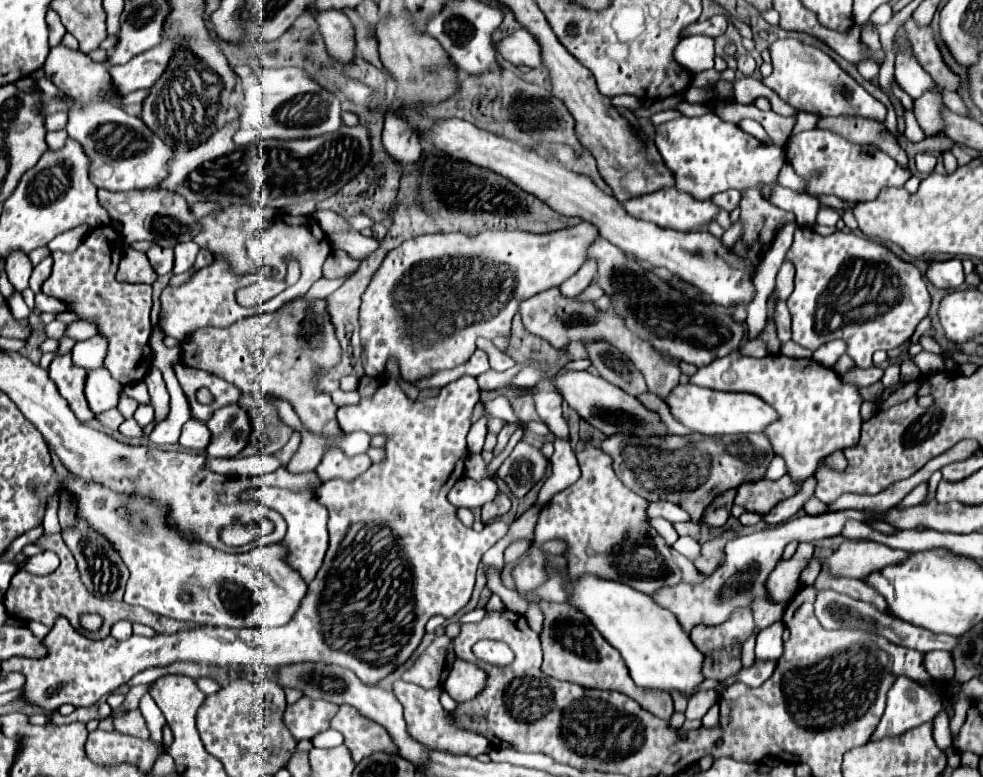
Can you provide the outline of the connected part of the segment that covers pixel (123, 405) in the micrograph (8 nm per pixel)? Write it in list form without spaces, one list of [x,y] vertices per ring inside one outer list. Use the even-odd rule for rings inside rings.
[[[123,394],[119,399],[119,405],[117,406],[117,409],[123,415],[125,420],[127,420],[133,418],[137,407],[138,403],[134,399],[131,399],[130,397],[127,397]]]

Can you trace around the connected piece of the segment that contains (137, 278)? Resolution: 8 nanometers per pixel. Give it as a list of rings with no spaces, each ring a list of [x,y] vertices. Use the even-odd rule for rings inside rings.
[[[127,249],[117,271],[117,281],[121,283],[153,283],[157,273],[147,261],[147,255],[135,249]]]

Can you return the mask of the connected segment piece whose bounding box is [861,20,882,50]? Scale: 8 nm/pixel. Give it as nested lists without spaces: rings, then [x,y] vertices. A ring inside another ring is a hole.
[[[868,20],[861,34],[861,40],[871,49],[879,50],[881,49],[881,43],[879,41],[879,36],[873,30],[872,23]]]

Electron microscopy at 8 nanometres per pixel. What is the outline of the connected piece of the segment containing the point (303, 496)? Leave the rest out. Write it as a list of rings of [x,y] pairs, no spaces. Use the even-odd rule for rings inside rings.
[[[253,489],[253,491],[245,491],[243,495],[245,499],[255,499],[255,501],[263,501],[267,507],[279,511],[283,515],[283,519],[287,521],[287,535],[283,539],[283,543],[289,547],[289,563],[293,569],[299,571],[299,575],[305,579],[305,583],[311,583],[311,579],[315,579],[327,545],[329,545],[329,535],[327,535],[327,509],[317,501],[315,495],[311,493],[293,493],[287,489]]]

